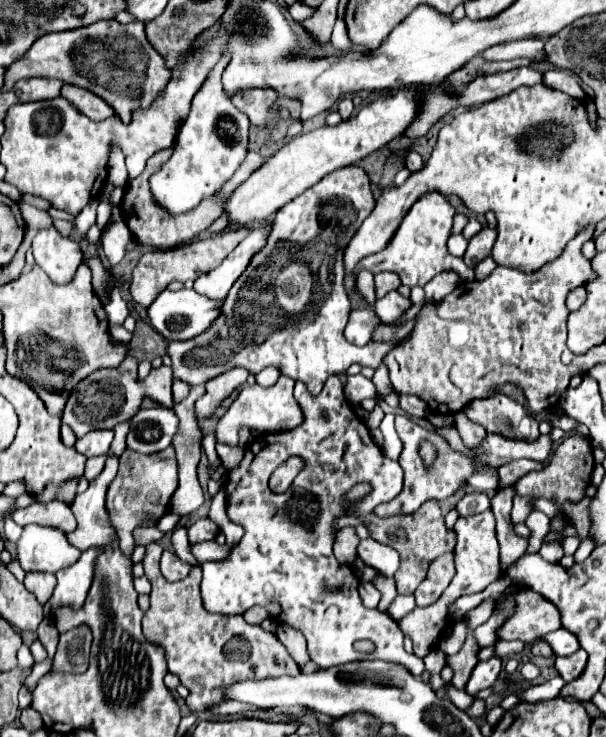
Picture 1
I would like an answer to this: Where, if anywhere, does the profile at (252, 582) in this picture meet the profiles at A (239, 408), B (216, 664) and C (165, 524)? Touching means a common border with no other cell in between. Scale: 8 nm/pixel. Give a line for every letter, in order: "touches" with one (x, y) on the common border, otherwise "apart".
A: touches (297, 424)
B: touches (202, 601)
C: apart

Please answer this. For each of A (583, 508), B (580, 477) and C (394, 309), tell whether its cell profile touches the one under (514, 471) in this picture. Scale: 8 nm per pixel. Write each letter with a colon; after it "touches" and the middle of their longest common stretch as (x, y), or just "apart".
A: apart
B: touches (529, 471)
C: apart

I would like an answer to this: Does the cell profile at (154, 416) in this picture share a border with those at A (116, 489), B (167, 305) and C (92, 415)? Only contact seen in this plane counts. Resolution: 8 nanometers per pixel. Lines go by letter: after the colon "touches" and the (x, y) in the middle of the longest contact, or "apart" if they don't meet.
A: touches (149, 452)
B: apart
C: touches (165, 407)

